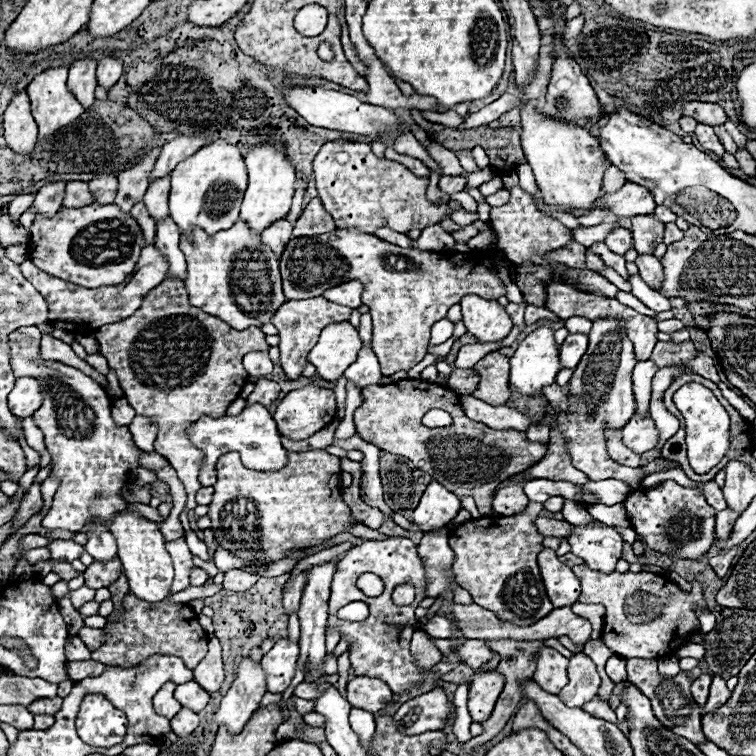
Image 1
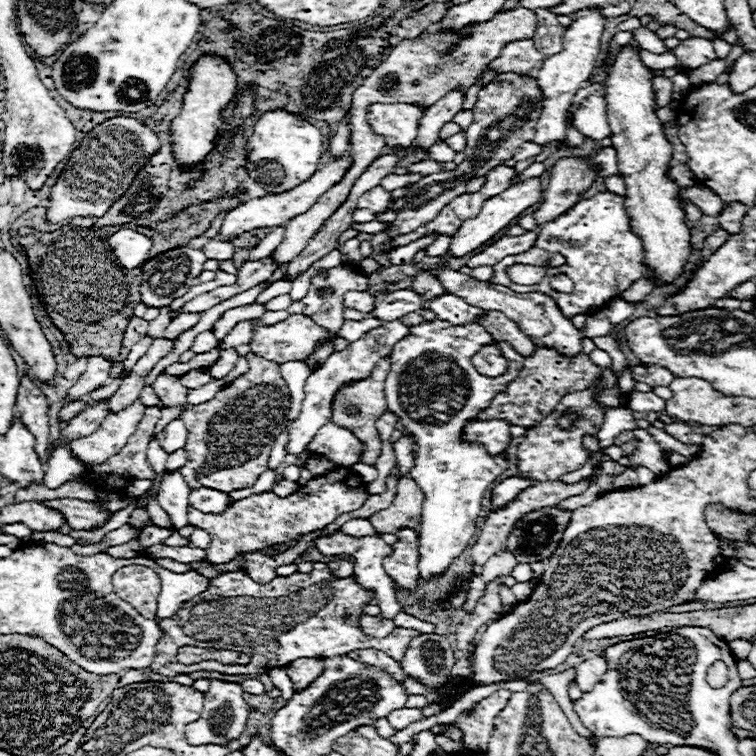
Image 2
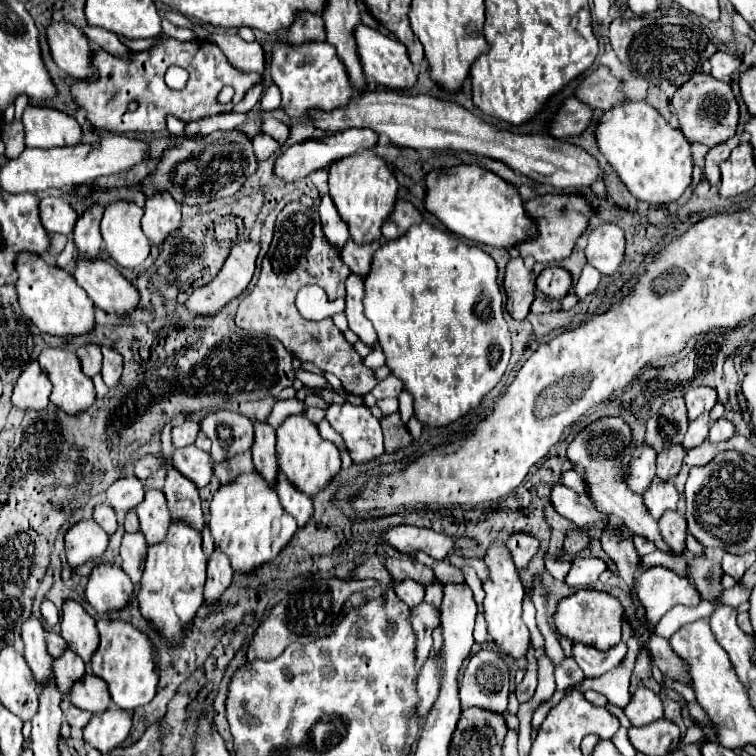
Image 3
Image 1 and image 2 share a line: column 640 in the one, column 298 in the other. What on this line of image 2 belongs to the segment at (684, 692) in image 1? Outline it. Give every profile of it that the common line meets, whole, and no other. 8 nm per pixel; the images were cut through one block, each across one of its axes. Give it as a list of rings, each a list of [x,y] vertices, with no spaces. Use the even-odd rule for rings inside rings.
[[[300,658],[298,662],[290,662],[290,666],[286,666],[286,674],[290,676],[296,692],[308,688],[322,674],[322,670],[324,666],[318,658]]]

